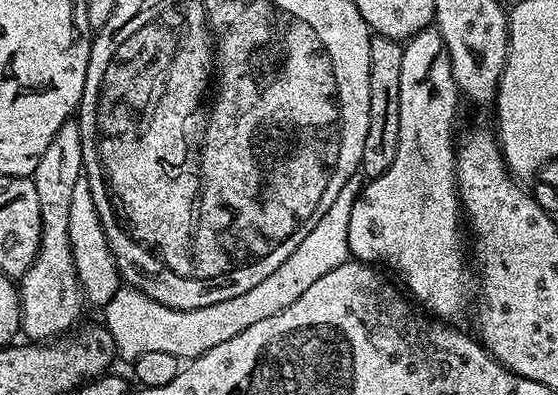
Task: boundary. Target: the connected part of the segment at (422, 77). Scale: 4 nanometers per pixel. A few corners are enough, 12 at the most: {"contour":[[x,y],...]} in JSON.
{"contour":[[440,31],[402,56],[394,164],[350,208],[349,255],[429,315],[474,294]]}

